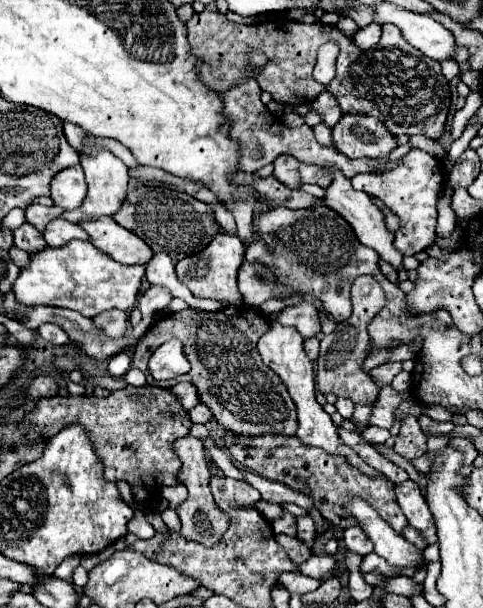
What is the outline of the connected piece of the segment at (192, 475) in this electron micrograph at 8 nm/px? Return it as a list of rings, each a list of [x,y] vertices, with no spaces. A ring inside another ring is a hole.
[[[180,437],[172,443],[172,451],[180,457],[182,461],[182,471],[180,471],[180,481],[188,487],[188,499],[184,503],[180,503],[176,507],[178,511],[178,517],[182,521],[182,529],[180,533],[190,539],[190,541],[198,541],[198,543],[206,543],[208,545],[214,545],[220,535],[226,531],[228,527],[228,515],[222,513],[218,509],[218,505],[214,503],[212,499],[212,493],[210,493],[210,487],[208,487],[208,479],[210,479],[210,471],[208,471],[208,465],[206,465],[206,459],[204,459],[204,443],[196,437]]]

